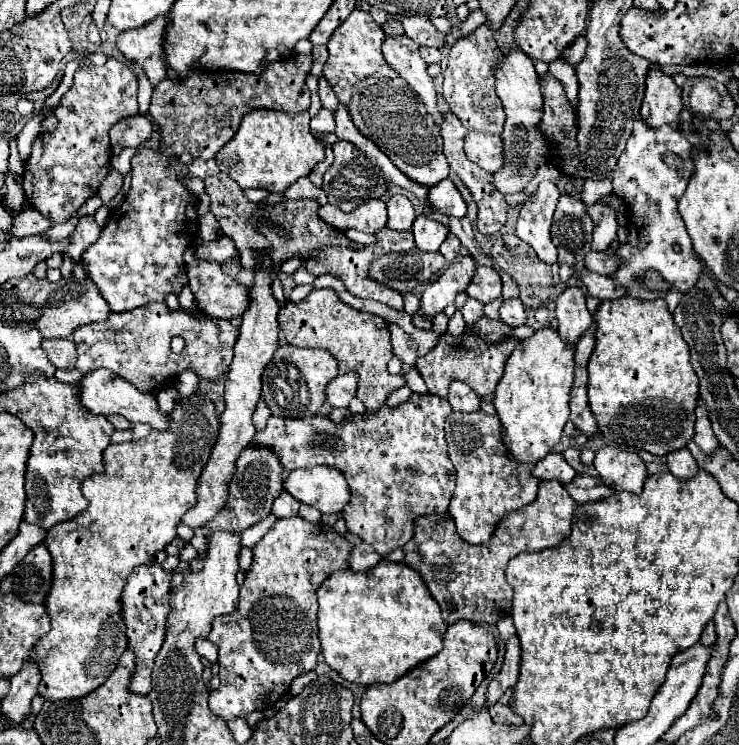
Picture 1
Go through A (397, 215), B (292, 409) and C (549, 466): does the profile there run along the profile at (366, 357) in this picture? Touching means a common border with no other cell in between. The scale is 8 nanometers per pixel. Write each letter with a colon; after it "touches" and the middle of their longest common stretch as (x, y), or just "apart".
A: apart
B: touches (319, 348)
C: apart

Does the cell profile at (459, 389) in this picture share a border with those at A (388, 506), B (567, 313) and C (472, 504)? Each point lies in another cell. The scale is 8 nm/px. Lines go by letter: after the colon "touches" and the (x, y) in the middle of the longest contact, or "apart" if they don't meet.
A: touches (449, 404)
B: apart
C: touches (465, 412)

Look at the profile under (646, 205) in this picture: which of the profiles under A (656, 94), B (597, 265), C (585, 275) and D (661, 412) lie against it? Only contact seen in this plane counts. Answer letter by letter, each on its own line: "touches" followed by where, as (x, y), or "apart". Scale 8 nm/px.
A: touches (657, 126)
B: touches (618, 263)
C: touches (618, 285)
D: touches (652, 299)

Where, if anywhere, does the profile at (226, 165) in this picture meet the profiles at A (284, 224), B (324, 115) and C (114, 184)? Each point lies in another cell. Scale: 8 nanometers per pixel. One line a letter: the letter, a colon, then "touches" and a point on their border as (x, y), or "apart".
A: touches (232, 179)
B: touches (311, 130)
C: apart

